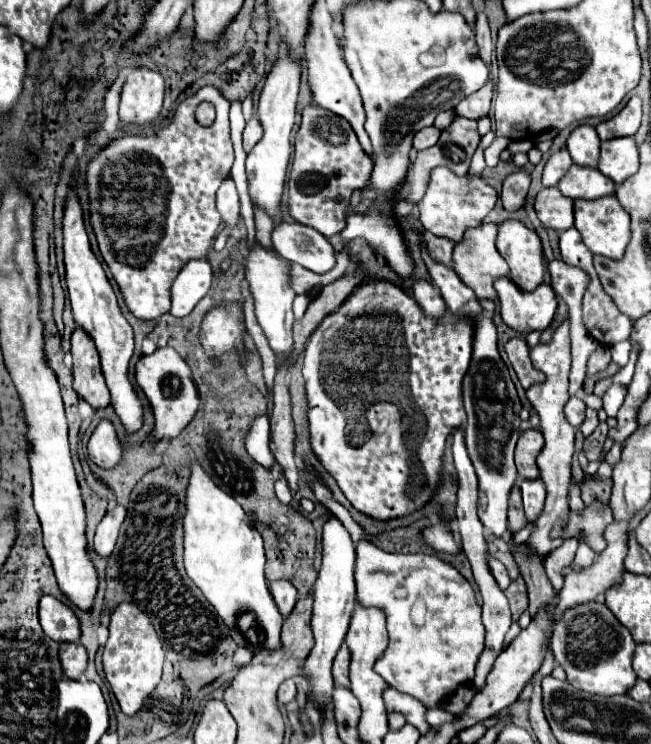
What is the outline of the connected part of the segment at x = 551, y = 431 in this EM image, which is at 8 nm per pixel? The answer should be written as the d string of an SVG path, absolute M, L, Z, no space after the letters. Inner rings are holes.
M564 320L556 332L550 344L538 344L530 350L530 358L536 370L540 370L546 378L544 382L536 382L528 388L528 400L532 402L534 410L540 414L542 420L542 434L544 434L544 448L538 454L538 468L540 478L546 486L546 506L542 516L536 520L536 530L528 538L528 544L544 556L544 552L552 552L552 548L558 548L562 544L562 538L552 538L550 532L558 520L566 520L570 508L568 508L568 486L570 486L570 460L574 452L574 426L568 422L564 414L564 406L568 402L568 374L570 374L570 340L568 340L568 320Z

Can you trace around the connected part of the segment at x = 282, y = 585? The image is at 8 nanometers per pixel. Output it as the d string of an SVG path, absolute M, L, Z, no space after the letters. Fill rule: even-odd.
M278 580L270 584L270 592L282 612L282 616L288 616L297 602L298 592L288 580Z

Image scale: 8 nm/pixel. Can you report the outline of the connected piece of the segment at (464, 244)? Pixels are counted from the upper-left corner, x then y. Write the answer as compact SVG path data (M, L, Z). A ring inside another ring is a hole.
M482 222L476 228L468 228L464 232L462 240L454 244L454 252L452 252L454 272L460 276L460 280L466 286L470 286L476 292L478 298L496 300L496 290L492 286L494 280L502 278L502 276L510 276L510 268L496 248L496 236L498 236L498 224L496 222Z

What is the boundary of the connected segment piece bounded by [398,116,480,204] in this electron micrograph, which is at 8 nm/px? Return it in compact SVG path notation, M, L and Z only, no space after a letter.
M456 116L454 122L446 130L442 130L440 140L432 148L418 152L418 158L410 164L412 170L408 172L404 188L400 188L402 192L398 192L398 200L406 200L410 204L418 204L424 198L424 194L426 194L426 188L430 184L430 172L436 166L444 166L444 168L452 170L456 176L464 176L468 172L468 166L470 166L470 160L472 160L472 154L474 154L478 142L480 142L480 134L476 130L476 120Z

